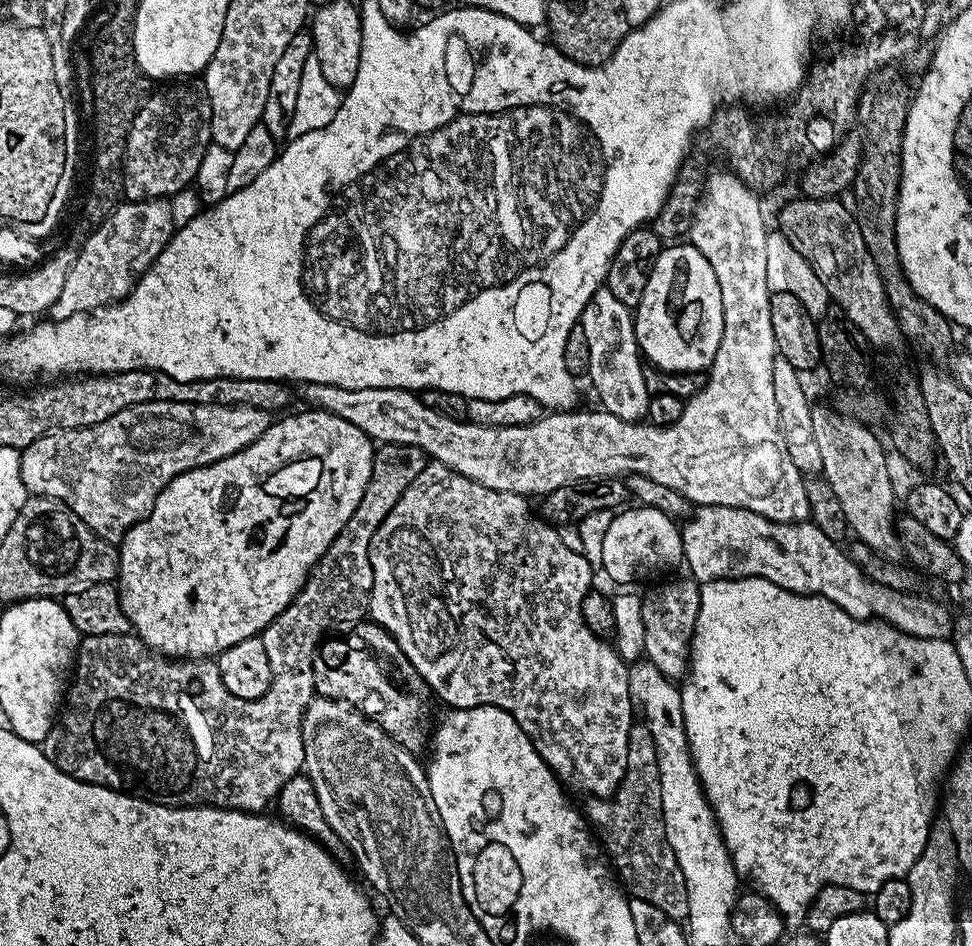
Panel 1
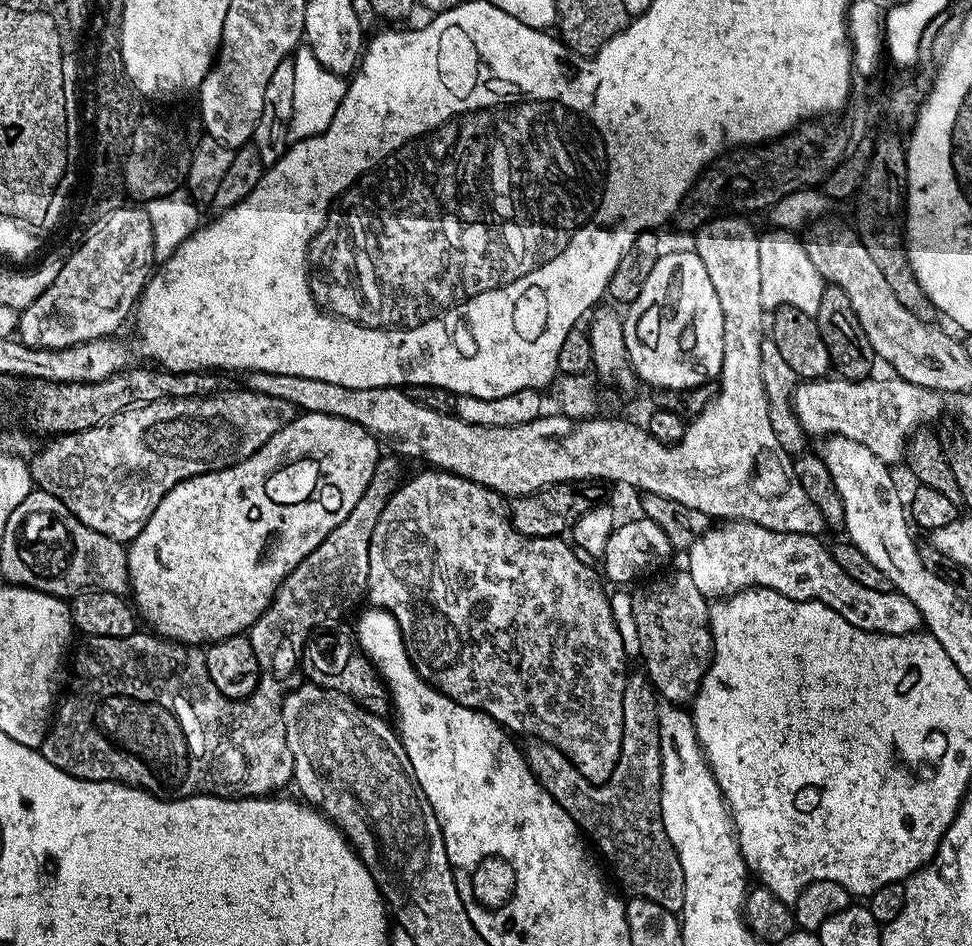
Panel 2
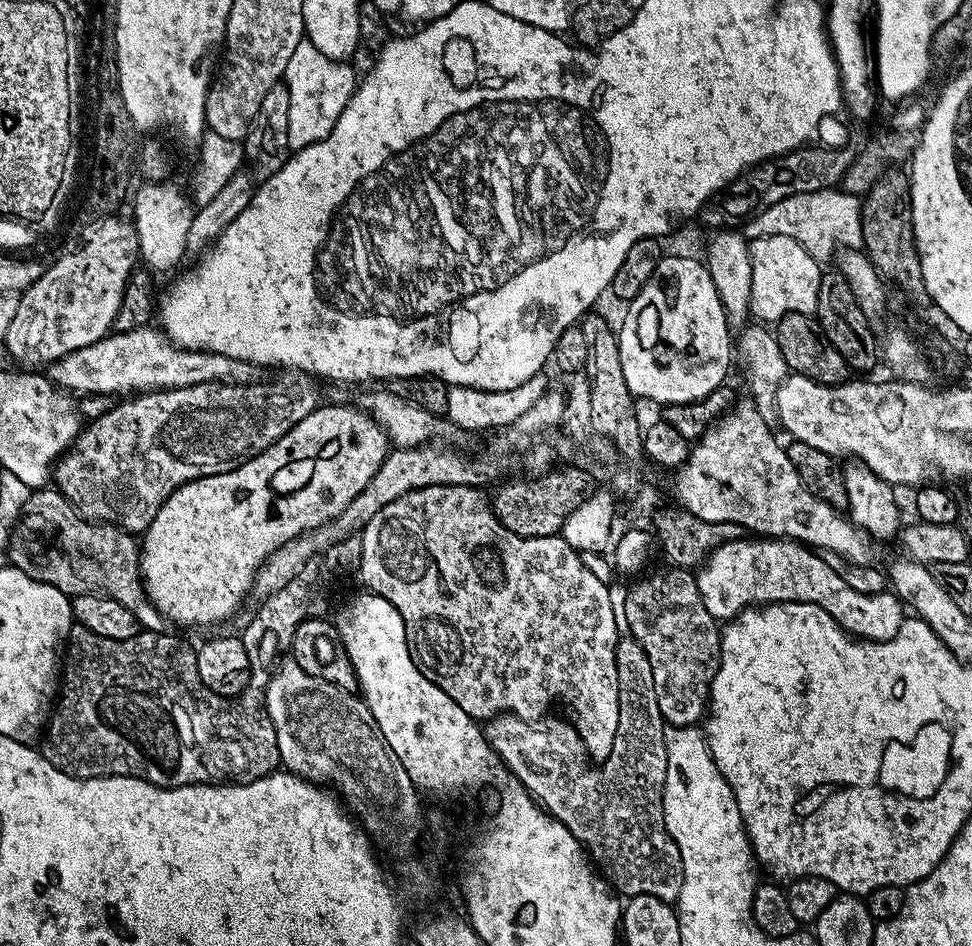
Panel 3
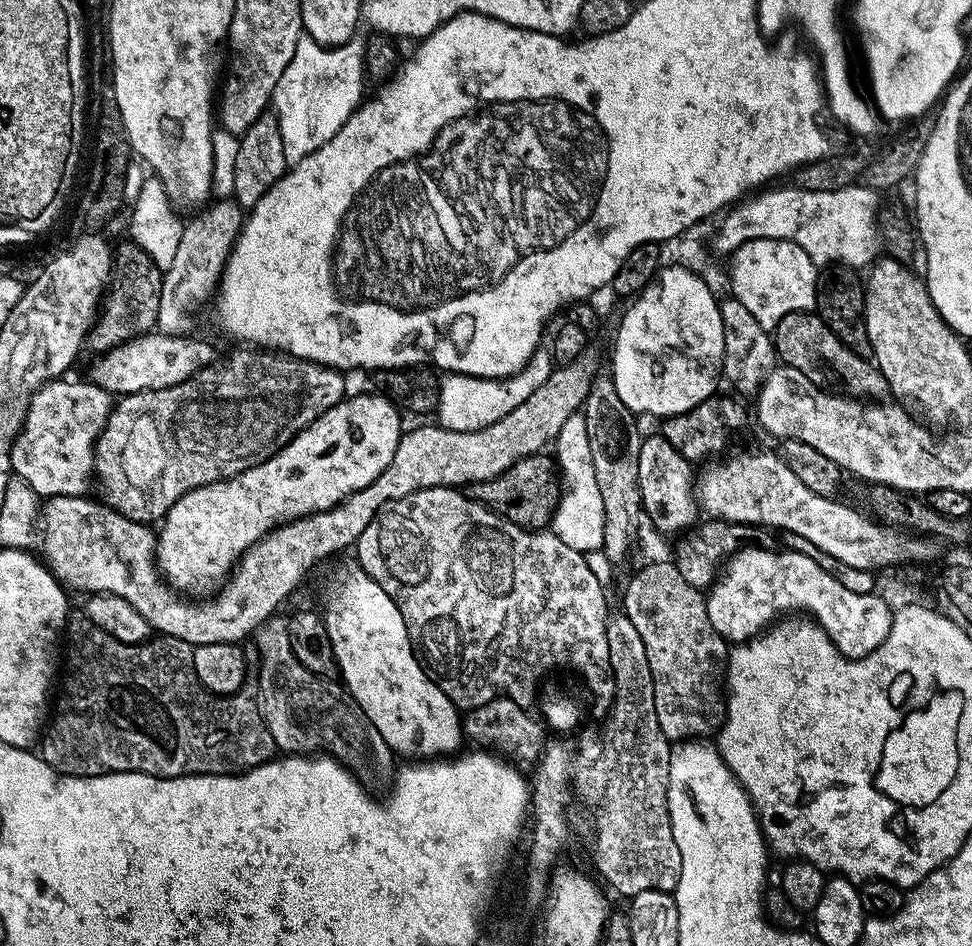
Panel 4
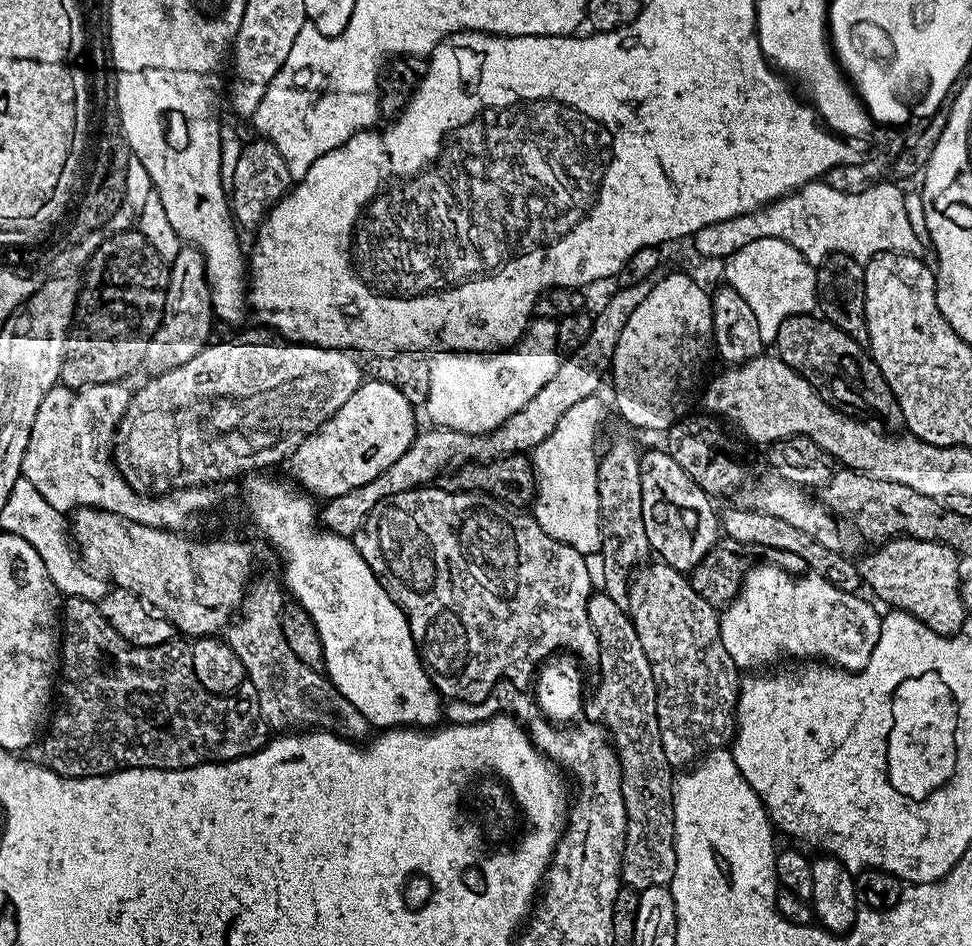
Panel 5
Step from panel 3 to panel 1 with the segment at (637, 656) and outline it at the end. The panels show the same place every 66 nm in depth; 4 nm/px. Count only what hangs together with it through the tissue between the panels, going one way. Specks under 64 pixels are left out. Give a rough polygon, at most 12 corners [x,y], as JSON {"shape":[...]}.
{"shape":[[647,724],[587,823],[627,895],[687,921]]}

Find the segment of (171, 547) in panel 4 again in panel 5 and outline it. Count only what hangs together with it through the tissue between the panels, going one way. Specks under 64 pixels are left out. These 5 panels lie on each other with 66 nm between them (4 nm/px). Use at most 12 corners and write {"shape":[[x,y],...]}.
{"shape":[[365,379],[292,452],[305,493],[373,482],[410,449],[417,409]]}

